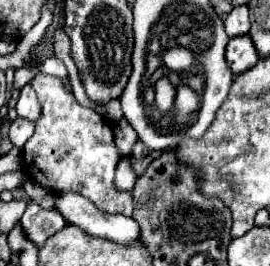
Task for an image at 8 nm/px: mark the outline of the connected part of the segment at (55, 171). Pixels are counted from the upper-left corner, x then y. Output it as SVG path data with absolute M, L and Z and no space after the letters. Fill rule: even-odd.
M39 74L31 82L41 102L41 118L35 122L33 138L23 146L23 170L41 186L49 190L77 190L81 196L95 202L95 206L109 214L131 216L131 192L119 192L113 186L117 168L117 150L113 128L91 108L77 104L75 96L63 88L55 76Z

